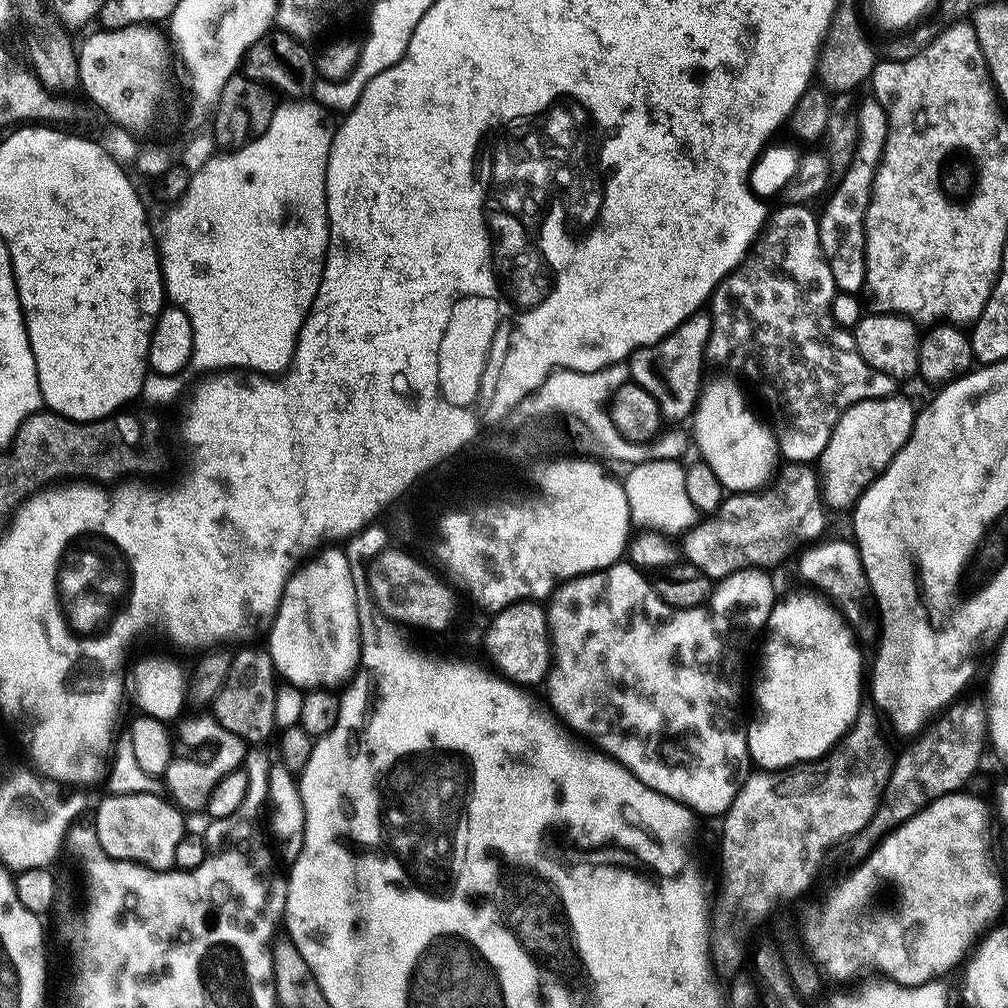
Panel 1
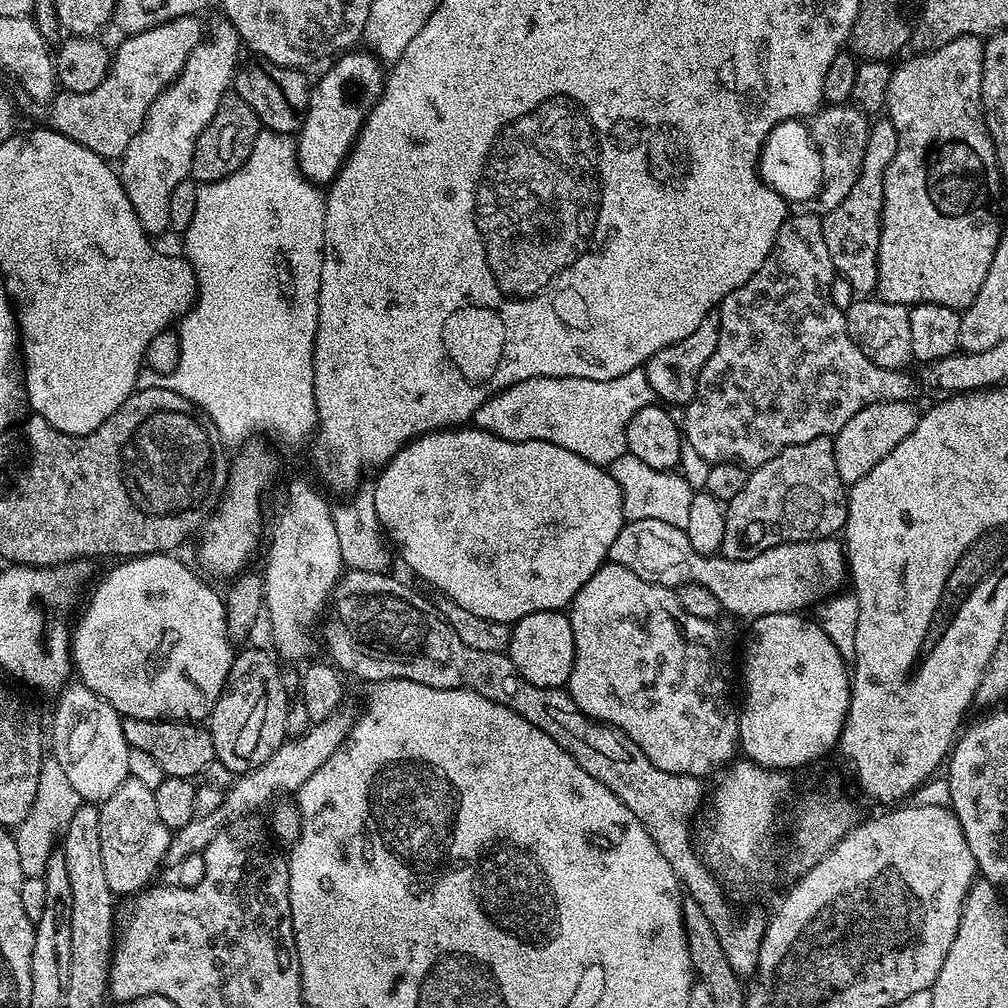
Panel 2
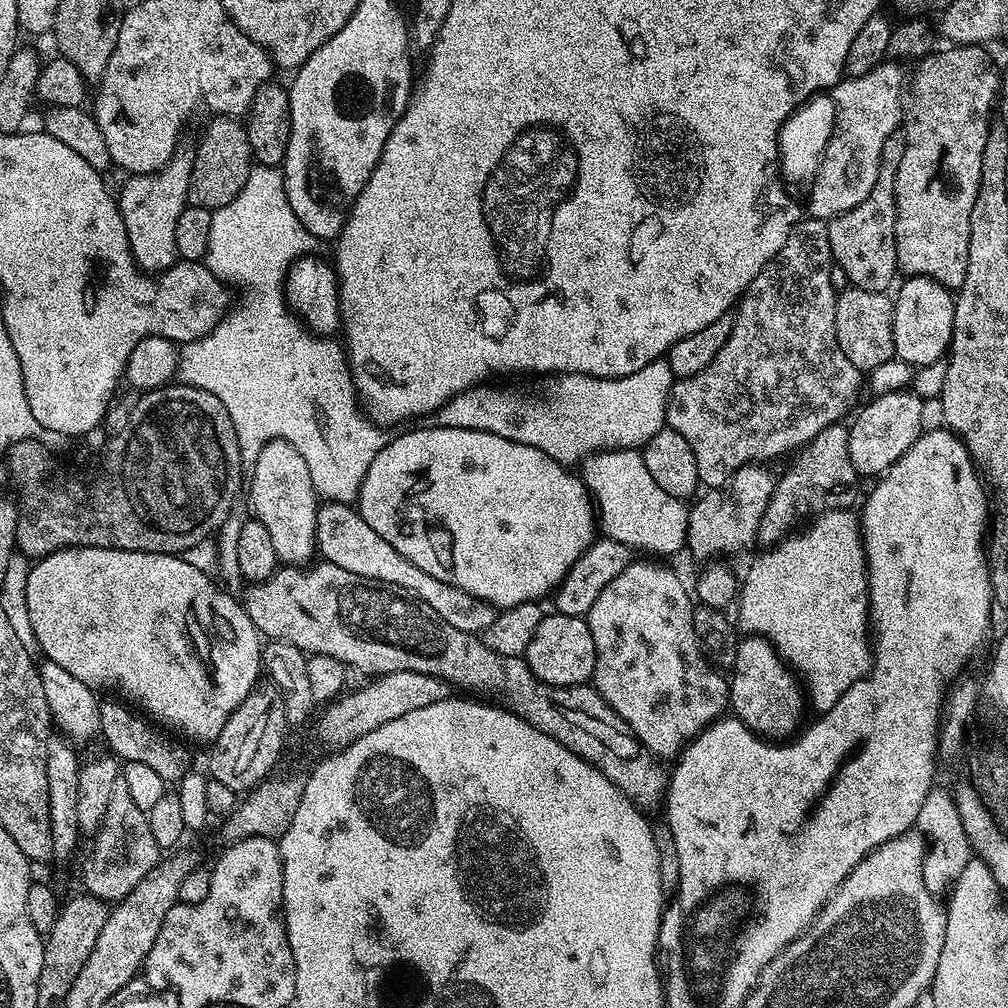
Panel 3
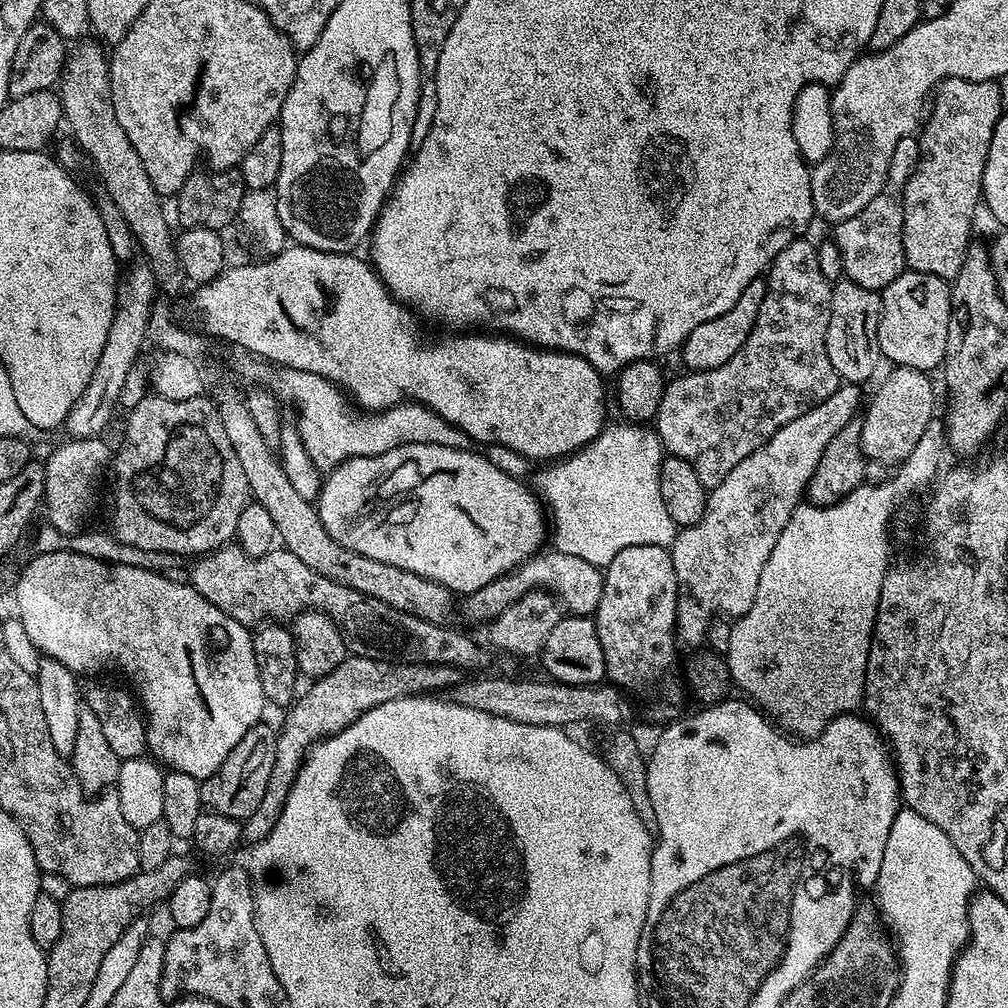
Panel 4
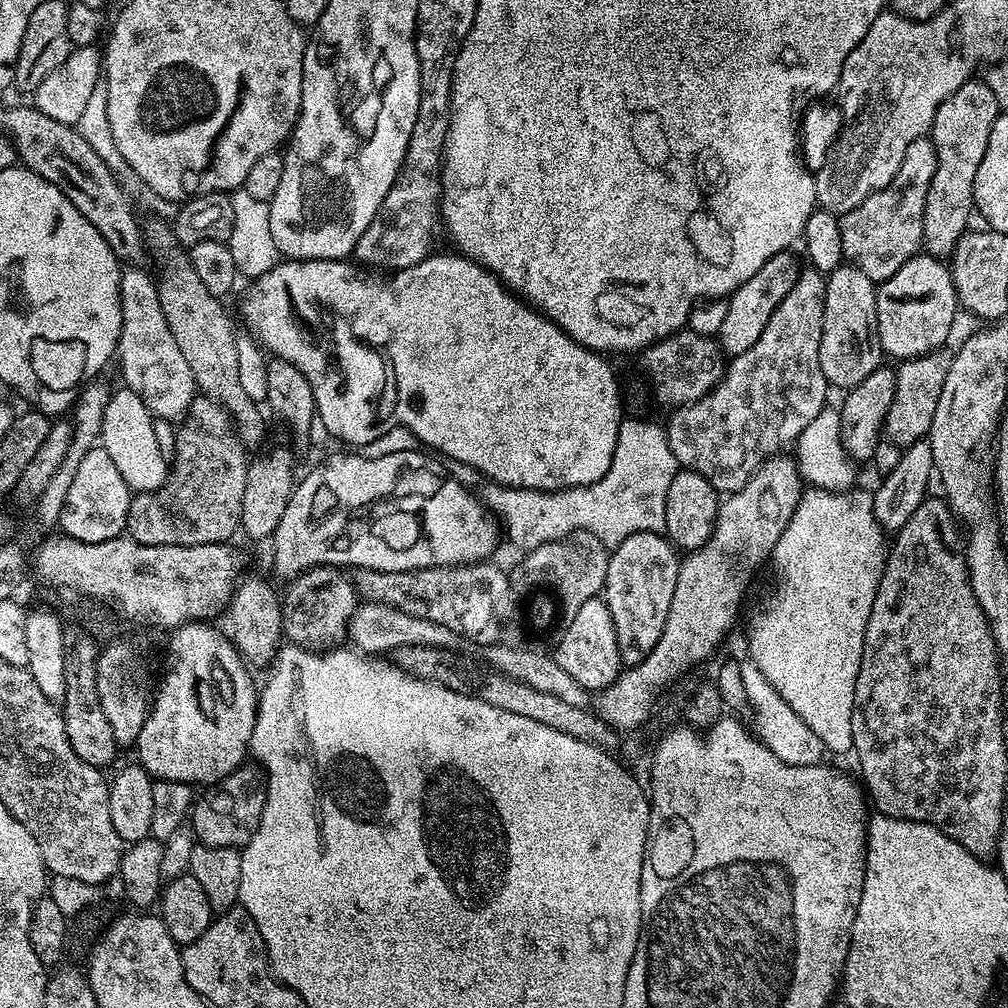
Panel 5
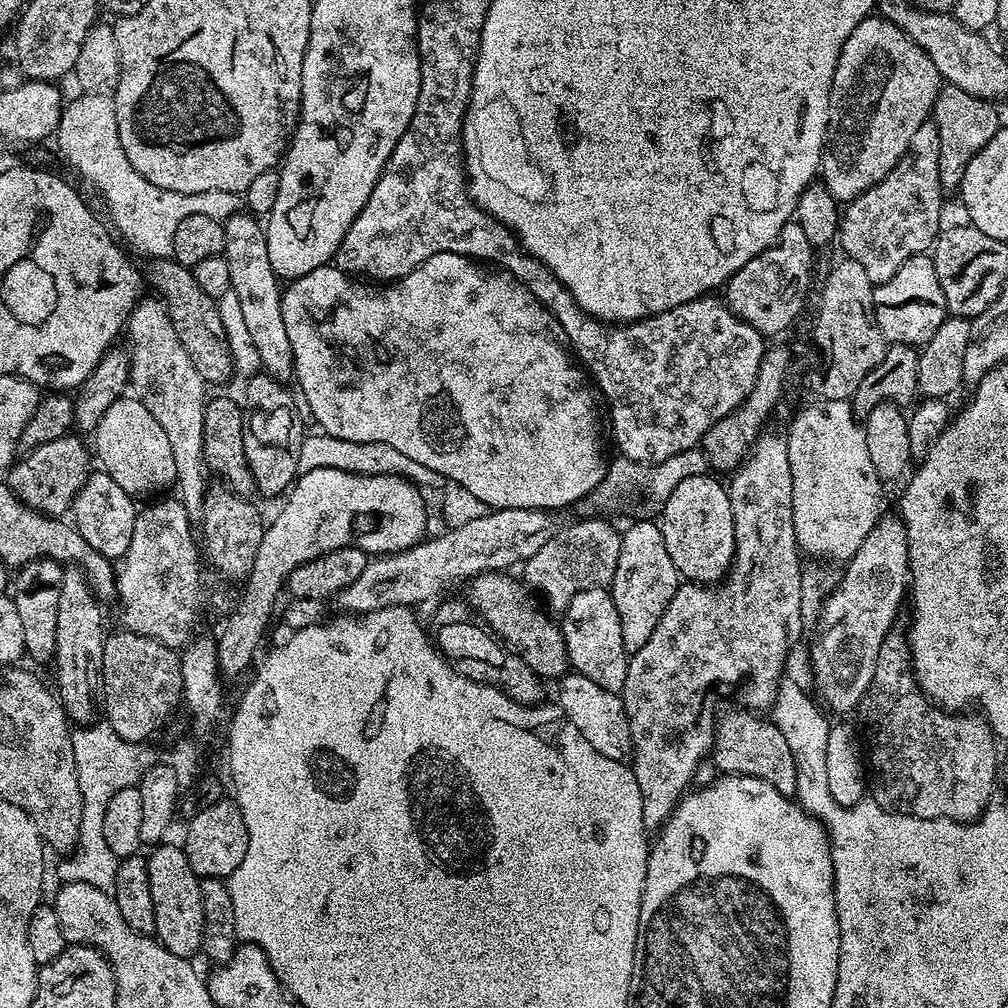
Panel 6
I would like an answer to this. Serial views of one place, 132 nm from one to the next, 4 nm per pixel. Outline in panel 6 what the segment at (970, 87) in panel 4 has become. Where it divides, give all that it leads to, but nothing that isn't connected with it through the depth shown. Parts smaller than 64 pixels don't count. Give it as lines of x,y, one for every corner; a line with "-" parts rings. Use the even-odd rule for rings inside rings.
951,86
941,87
934,109
934,123
938,130
940,147
941,184
959,185
970,160
982,150
982,146
986,146
986,142
990,142
990,138
994,138
994,134
1002,126
996,108
997,105
993,101
966,94
966,90
958,90

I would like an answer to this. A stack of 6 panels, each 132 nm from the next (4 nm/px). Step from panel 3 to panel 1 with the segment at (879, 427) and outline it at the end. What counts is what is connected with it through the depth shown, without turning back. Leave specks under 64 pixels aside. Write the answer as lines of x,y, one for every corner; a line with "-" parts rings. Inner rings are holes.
901,394
863,400
850,406
838,418
818,461
820,491
829,509
851,509
872,481
884,471
910,438
917,409

